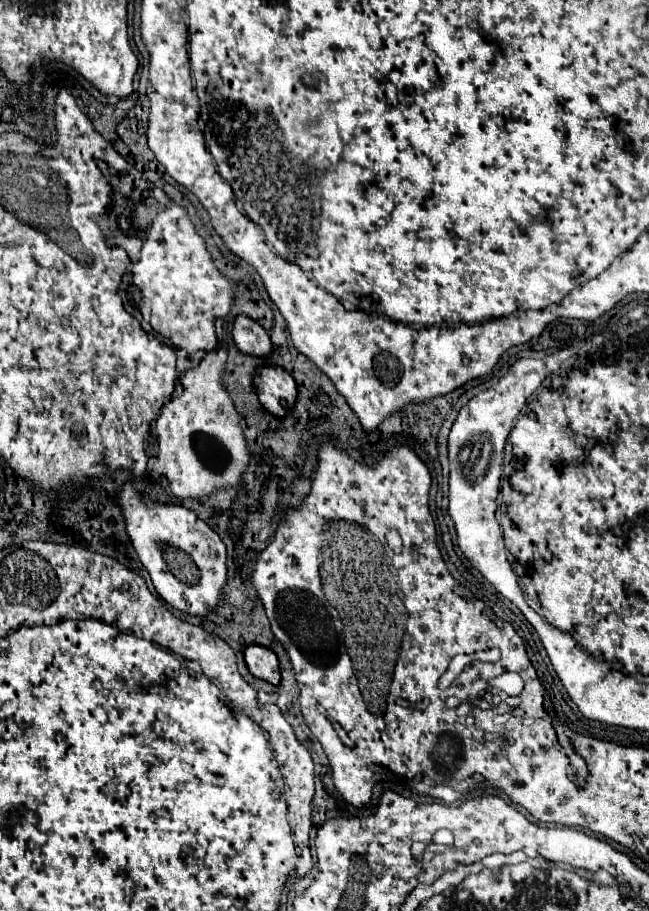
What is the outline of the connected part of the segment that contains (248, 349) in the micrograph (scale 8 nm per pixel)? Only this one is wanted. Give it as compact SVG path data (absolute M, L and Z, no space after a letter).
M238 314L234 318L232 338L234 338L238 350L244 354L264 358L264 356L270 356L270 352L272 352L268 332L258 322L254 322L252 318L248 318L244 314Z

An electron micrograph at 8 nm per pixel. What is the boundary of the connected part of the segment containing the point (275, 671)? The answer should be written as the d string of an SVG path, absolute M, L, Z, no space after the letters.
M256 644L248 646L244 650L244 660L246 660L246 666L254 678L260 678L260 680L270 682L274 686L280 682L278 658L270 648L256 646Z

